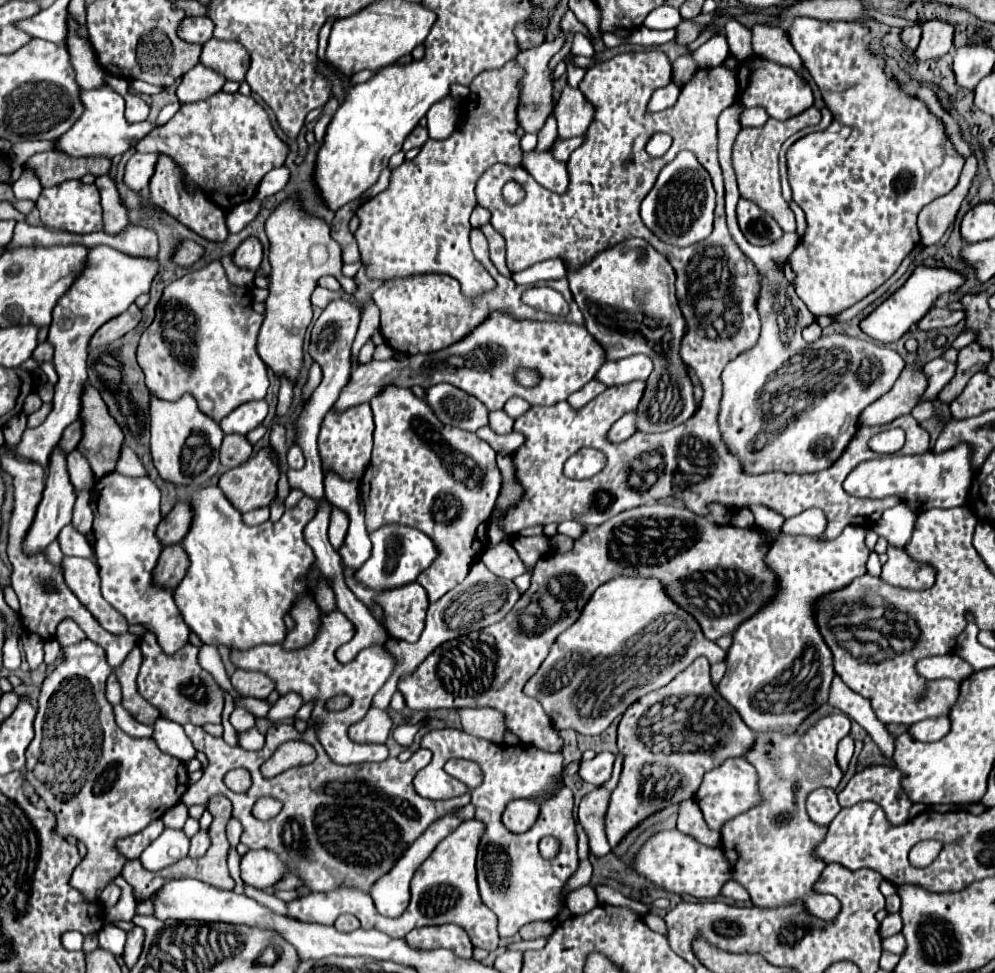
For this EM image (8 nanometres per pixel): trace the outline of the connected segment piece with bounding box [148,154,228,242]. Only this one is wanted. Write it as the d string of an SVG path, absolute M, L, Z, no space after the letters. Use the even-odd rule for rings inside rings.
M158 154L158 166L154 170L154 176L152 176L148 188L150 188L150 200L156 206L160 206L162 210L166 210L166 214L172 214L176 220L186 224L190 230L194 230L202 238L208 238L214 242L226 240L226 236L228 236L228 230L224 224L226 210L222 210L218 204L210 202L210 198L206 198L206 194L202 194L202 190L186 190L182 170L178 170L176 162L172 162L172 158L168 154Z

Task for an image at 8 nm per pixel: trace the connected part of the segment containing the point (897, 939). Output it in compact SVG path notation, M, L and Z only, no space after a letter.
M898 933L882 940L882 949L901 955L906 948L906 942L902 933Z

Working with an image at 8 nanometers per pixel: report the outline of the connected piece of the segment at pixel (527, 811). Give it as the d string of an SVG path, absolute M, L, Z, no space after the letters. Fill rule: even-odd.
M546 794L546 798L542 798L542 802L534 802L532 798L526 798L526 800L514 800L510 802L510 806L506 806L504 810L504 816L502 816L502 822L508 830L516 832L516 834L522 834L526 830L530 830L530 826L536 822L534 816L540 814L540 808L542 804L548 800L550 794Z

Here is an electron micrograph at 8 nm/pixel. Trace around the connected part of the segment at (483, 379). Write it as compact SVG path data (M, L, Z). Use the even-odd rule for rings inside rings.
M492 314L484 324L480 324L474 332L470 332L462 342L452 344L446 350L434 352L434 354L416 354L416 356L404 356L404 360L372 360L366 366L358 366L348 384L342 388L342 394L338 396L338 402L334 404L334 410L348 410L356 404L370 402L370 398L380 392L388 384L410 388L414 384L428 388L440 382L448 382L458 386L460 390L476 396L488 410L502 410L506 400L512 396L520 396L528 400L532 406L552 406L556 402L566 400L572 392L580 390L586 382L590 382L600 366L604 364L604 350L598 346L598 342L586 332L584 326L566 324L566 322L520 322L508 314ZM516 364L536 364L536 370L542 374L542 382L536 388L522 388L518 382L514 382L514 370Z

